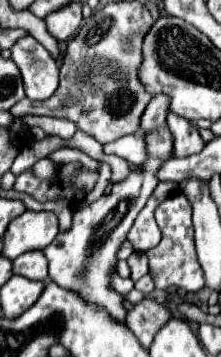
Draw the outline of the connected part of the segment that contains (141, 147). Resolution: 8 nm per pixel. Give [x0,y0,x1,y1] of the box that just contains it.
[103,134,149,166]

